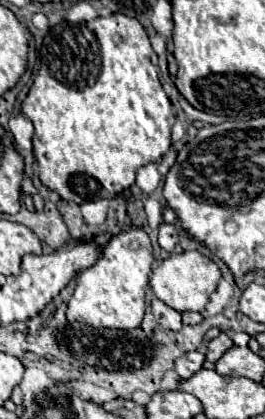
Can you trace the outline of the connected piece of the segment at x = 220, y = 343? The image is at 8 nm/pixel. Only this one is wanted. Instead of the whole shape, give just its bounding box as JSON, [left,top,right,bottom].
[207,333,233,363]

